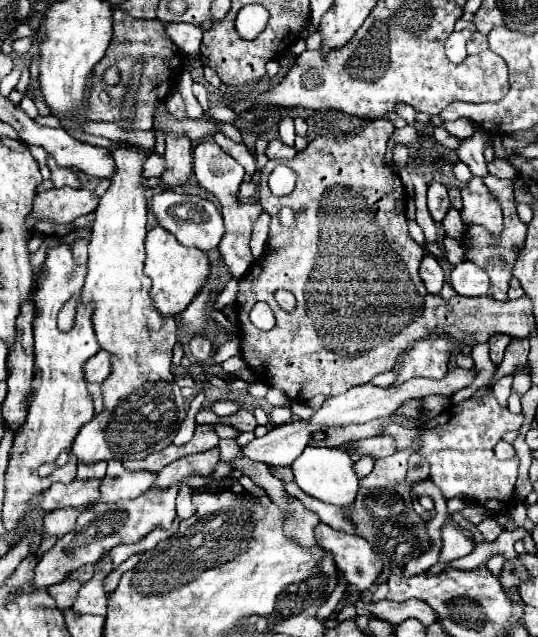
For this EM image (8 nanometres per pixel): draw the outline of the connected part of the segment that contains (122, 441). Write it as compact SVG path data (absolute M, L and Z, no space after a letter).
M122 143L120 149L112 151L116 161L116 175L112 177L112 187L102 195L94 215L92 237L88 245L88 273L82 287L80 299L94 307L92 325L96 339L104 351L112 357L112 371L102 383L104 411L94 415L78 433L72 453L80 463L110 461L110 459L144 459L154 451L162 451L176 437L184 417L186 405L180 395L180 387L172 381L172 349L176 345L176 321L158 313L150 299L150 281L144 275L144 239L146 239L146 199L142 187L142 165L146 161L144 151L138 151L132 145Z

